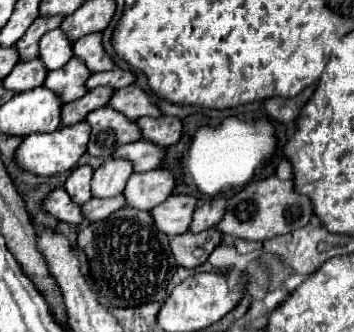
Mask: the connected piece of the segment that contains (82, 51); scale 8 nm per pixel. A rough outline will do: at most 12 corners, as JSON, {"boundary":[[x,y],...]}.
{"boundary":[[90,33],[72,43],[74,55],[92,73],[110,71],[112,55],[104,51],[102,33]]}

